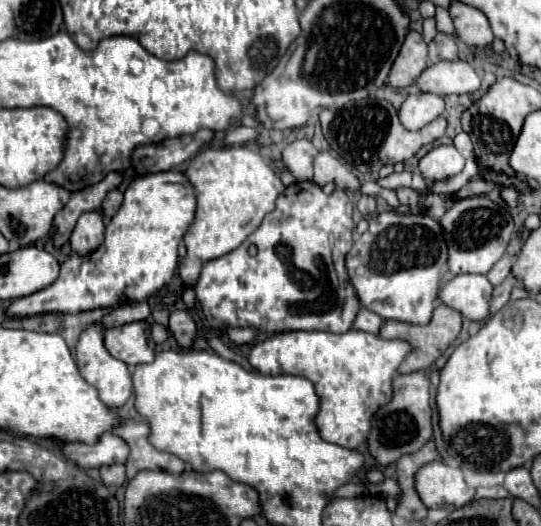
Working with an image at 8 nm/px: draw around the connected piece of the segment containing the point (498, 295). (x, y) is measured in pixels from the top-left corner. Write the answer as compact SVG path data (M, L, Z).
M509 275L499 287L493 289L493 299L491 299L491 307L489 307L489 317L491 317L493 313L497 313L497 311L509 301L509 293L511 293L511 289L513 289L515 285L517 285L515 277Z

